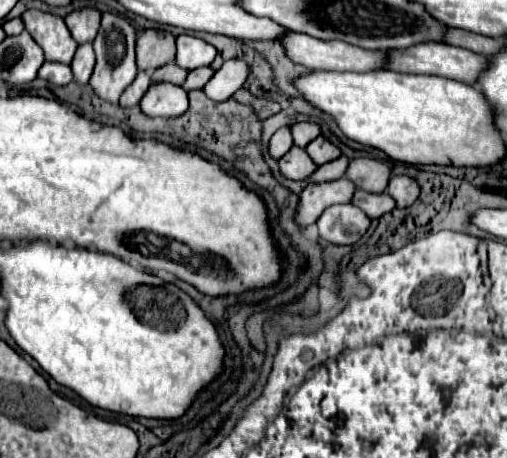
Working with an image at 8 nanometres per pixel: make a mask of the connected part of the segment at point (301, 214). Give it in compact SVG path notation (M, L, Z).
M345 177L329 183L309 183L299 195L295 223L299 227L313 225L327 207L337 203L349 203L353 191L355 185Z

